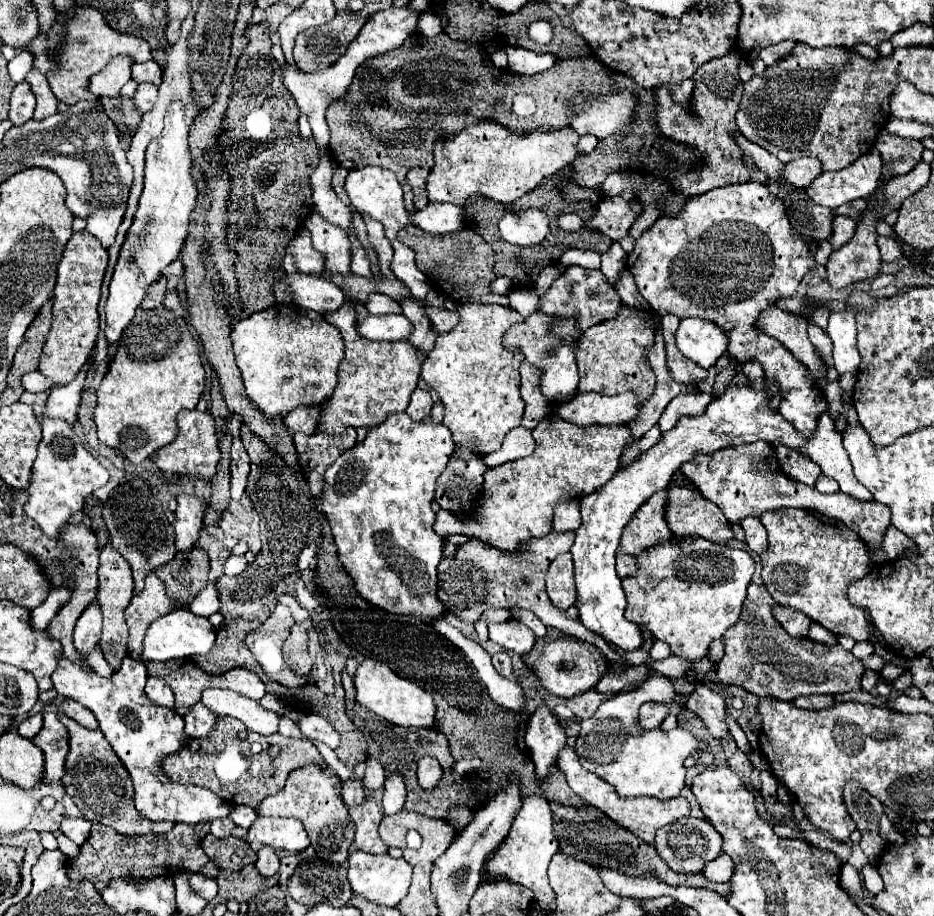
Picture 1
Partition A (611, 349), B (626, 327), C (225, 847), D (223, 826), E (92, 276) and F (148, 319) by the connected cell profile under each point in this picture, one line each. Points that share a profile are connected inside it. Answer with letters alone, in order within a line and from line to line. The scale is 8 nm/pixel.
A B
C
D
E
F

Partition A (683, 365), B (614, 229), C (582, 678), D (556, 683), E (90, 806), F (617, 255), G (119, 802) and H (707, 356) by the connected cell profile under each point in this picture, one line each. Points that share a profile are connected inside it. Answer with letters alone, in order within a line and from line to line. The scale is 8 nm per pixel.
A
B
C D
E G
F
H

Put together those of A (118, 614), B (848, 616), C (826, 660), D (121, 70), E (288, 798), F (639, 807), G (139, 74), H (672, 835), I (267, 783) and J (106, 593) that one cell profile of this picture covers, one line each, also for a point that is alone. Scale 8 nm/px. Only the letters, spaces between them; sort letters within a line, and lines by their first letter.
A J
B
C
D
E
F
G
H
I

